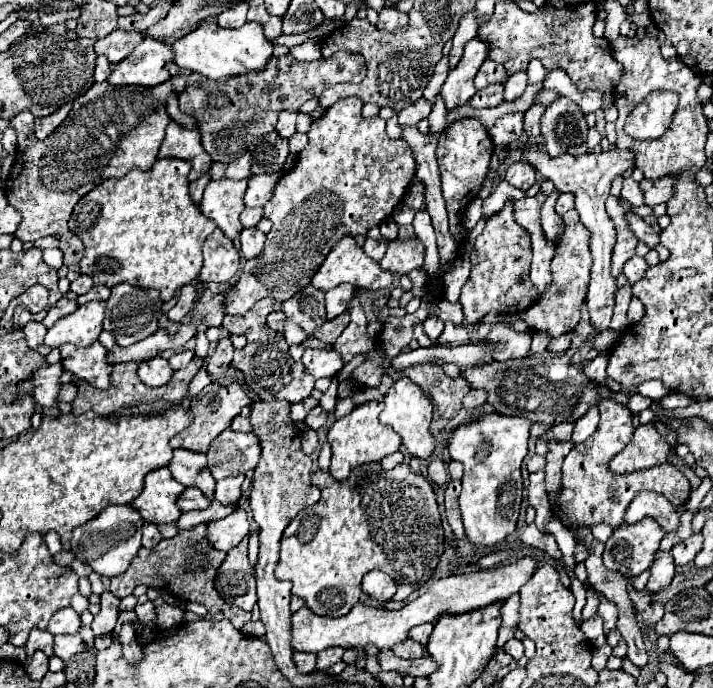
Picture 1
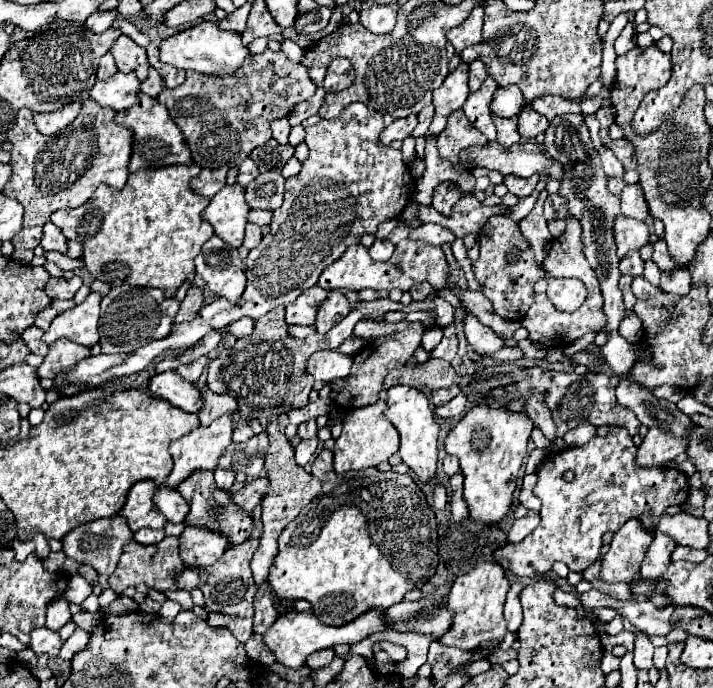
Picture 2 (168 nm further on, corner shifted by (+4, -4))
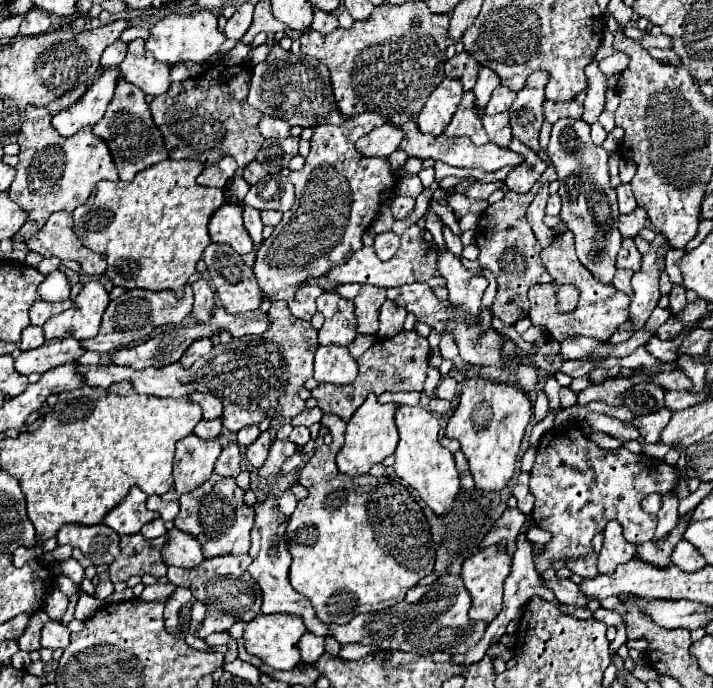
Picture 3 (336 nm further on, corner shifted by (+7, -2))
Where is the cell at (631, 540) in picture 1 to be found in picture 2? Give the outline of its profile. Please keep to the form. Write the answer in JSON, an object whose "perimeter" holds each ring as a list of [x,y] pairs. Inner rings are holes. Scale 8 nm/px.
{"perimeter":[[[627,520],[613,536],[609,552],[601,560],[601,580],[629,582],[641,568],[653,534],[639,520]]]}

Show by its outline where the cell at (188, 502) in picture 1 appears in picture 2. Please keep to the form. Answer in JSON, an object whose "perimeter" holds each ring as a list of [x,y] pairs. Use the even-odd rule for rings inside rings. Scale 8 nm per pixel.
{"perimeter":[[[161,486],[153,494],[153,504],[161,514],[165,514],[169,522],[183,522],[189,512],[189,504],[185,502],[185,498],[177,490],[169,490],[165,486]]]}

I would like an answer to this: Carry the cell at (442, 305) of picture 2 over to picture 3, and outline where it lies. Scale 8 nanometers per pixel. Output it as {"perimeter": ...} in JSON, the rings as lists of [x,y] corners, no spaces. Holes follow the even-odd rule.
{"perimeter":[[[444,332],[440,338],[440,354],[442,354],[442,358],[450,358],[450,360],[458,356],[458,346],[450,332]]]}

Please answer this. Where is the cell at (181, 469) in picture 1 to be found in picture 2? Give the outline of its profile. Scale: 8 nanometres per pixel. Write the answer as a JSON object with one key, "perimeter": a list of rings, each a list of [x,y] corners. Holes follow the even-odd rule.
{"perimeter":[[[197,472],[189,480],[181,482],[177,486],[177,490],[181,492],[181,496],[187,500],[189,508],[191,508],[189,516],[185,518],[185,524],[197,526],[197,528],[207,528],[211,532],[223,534],[229,540],[229,548],[245,542],[251,536],[251,532],[253,532],[253,518],[251,518],[251,514],[245,512],[245,510],[241,510],[233,502],[233,494],[229,490],[223,490],[223,494],[219,494],[221,490],[217,488],[217,484],[213,480],[213,472]],[[217,494],[221,498],[217,498]]]}

